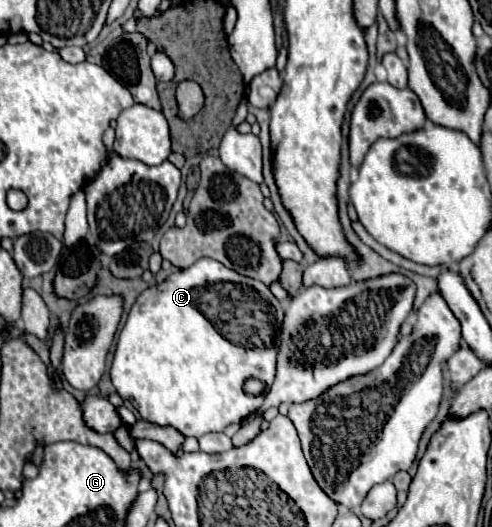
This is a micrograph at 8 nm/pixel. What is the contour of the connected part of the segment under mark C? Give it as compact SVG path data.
M204 257L204 259L198 259L194 265L190 265L188 269L174 271L172 275L166 277L164 283L152 285L144 293L140 293L140 297L136 299L136 303L130 309L130 315L128 315L128 321L124 323L124 329L120 331L118 347L116 347L112 369L110 369L112 383L114 383L116 391L120 393L120 397L130 401L134 405L134 409L138 409L138 413L144 421L150 421L150 423L156 423L162 427L170 425L170 427L178 429L184 437L202 437L202 435L212 433L212 431L224 431L230 423L238 423L248 413L258 411L262 401L264 401L264 393L262 395L246 395L244 383L250 377L258 377L266 385L266 389L272 385L274 371L276 371L276 335L278 335L280 323L282 323L282 309L280 309L278 301L272 301L272 309L270 309L270 303L264 301L256 293L256 289L262 289L262 285L258 281L242 277L240 273L236 273L232 269L226 269L222 263Z

